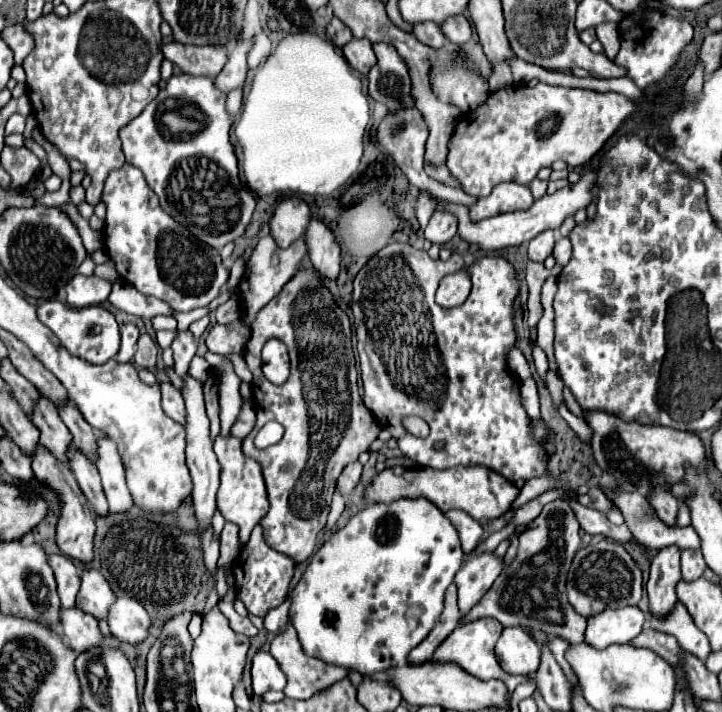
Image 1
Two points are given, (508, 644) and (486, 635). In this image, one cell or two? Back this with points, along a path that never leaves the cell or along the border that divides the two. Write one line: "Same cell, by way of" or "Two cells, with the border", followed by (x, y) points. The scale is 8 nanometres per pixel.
Two cells, with the border (504, 628), (495, 647), (497, 659), (499, 660), (501, 667), (507, 673), (510, 673), (511, 675), (525, 677)

